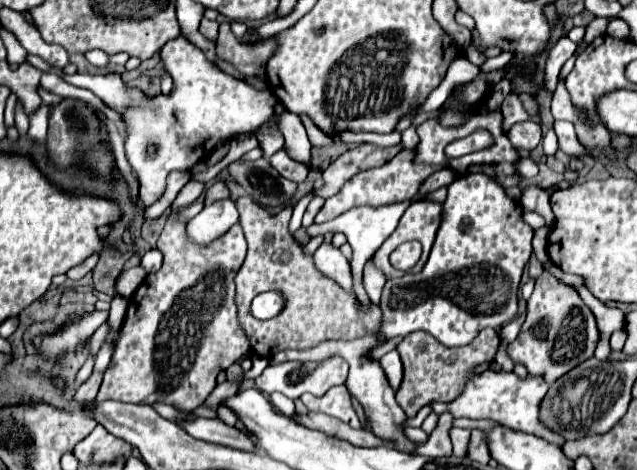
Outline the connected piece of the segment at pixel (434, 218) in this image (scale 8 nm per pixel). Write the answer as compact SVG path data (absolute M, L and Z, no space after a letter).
M413 201L407 211L403 213L403 217L399 219L397 229L389 235L389 239L385 239L385 243L379 247L379 251L373 255L373 265L385 273L387 279L397 279L406 272L395 269L389 263L389 255L393 249L397 249L401 243L405 241L421 241L423 245L423 255L413 268L413 273L418 273L423 269L423 265L427 263L429 251L433 247L435 241L435 233L441 221L441 205L439 203L431 203L431 201Z

